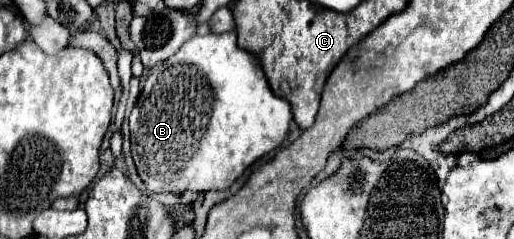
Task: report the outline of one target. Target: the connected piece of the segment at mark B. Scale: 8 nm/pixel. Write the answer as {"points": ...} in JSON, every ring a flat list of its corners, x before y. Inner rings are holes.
{"points":[[235,31,223,35,193,35,173,57,151,69,137,97,129,117,133,161,149,193,181,195,185,191,223,191,229,189,251,163,285,141,291,121,291,105,271,93,259,61,237,45]]}

